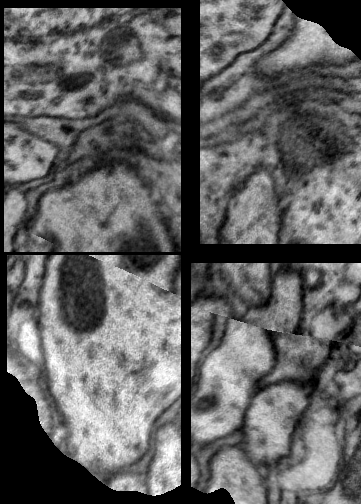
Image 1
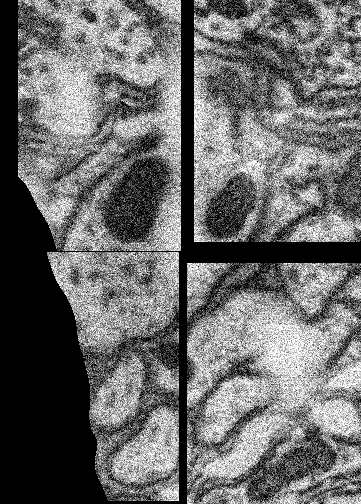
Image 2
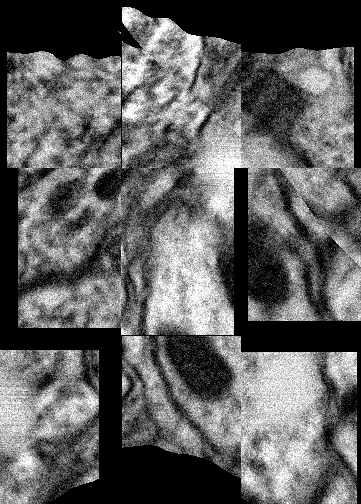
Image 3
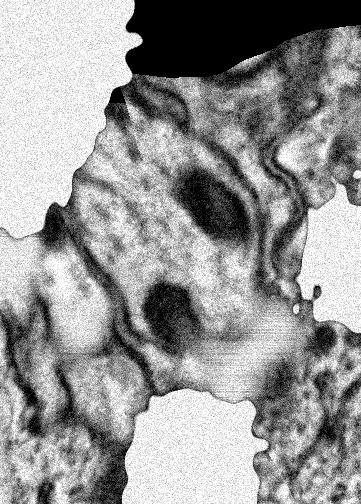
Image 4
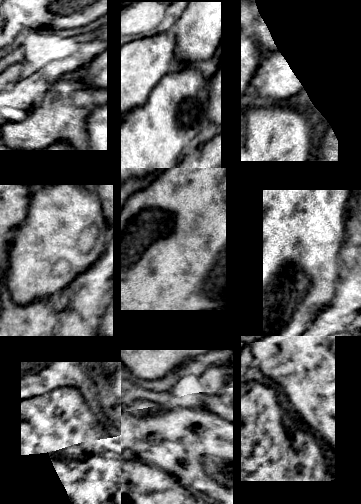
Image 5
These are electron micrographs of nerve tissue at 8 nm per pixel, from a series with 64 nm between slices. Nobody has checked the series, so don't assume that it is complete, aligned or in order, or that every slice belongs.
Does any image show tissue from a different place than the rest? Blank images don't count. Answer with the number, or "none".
none

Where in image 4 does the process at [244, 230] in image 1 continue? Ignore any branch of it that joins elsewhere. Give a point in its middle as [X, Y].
[117, 406]

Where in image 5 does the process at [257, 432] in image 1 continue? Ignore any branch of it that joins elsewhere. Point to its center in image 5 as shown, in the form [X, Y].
[128, 75]

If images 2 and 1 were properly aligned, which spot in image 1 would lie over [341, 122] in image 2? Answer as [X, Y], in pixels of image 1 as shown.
[241, 98]

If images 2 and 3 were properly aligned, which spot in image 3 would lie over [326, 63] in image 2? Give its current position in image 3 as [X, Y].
[180, 125]

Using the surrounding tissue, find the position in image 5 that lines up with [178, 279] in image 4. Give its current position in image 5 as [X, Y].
[186, 225]

